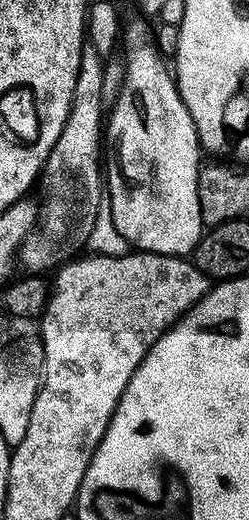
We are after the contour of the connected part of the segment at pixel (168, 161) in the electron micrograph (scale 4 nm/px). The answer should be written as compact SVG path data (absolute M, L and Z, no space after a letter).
M143 17L138 18L129 20L127 28L124 26L121 31L122 42L127 42L127 63L125 62L123 67L123 82L113 99L115 104L112 107L110 104L109 114L105 119L105 195L109 200L109 207L111 203L109 214L113 225L117 225L117 233L121 233L121 237L125 237L125 241L132 248L141 251L152 251L158 255L187 257L192 254L205 232L205 224L201 217L201 205L197 197L197 181L201 178L201 171L199 171L199 155L201 156L199 134L185 101L179 95L176 76L168 64L167 67L163 64L166 63L164 56L159 54L153 42L152 28L147 28L148 20Z

